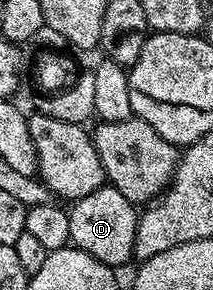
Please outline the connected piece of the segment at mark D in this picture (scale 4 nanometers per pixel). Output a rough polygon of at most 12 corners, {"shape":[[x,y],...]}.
{"shape":[[110,185],[74,200],[71,243],[112,269],[132,262],[136,204]]}

